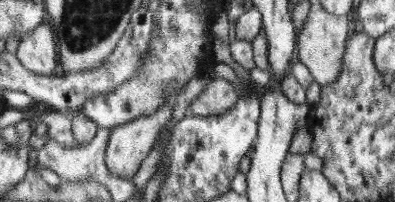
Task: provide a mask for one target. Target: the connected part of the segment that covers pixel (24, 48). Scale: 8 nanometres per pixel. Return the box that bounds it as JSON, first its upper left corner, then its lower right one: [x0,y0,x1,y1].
[16,23,56,75]

